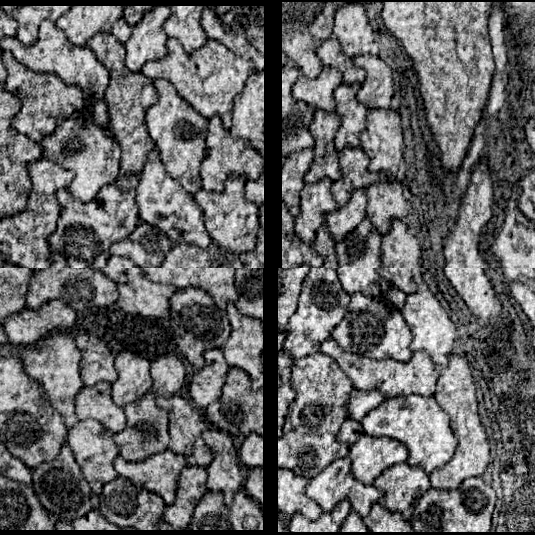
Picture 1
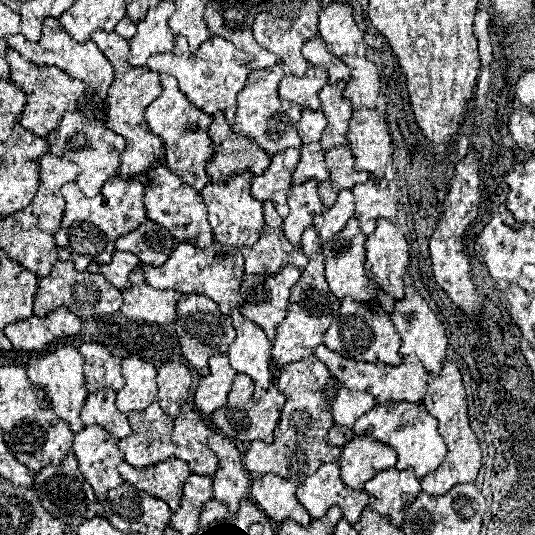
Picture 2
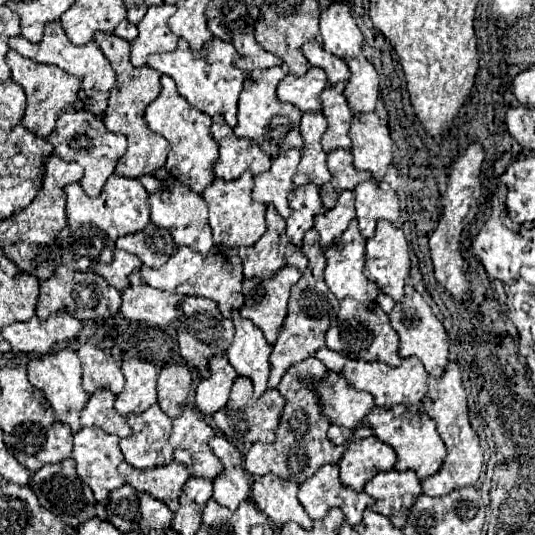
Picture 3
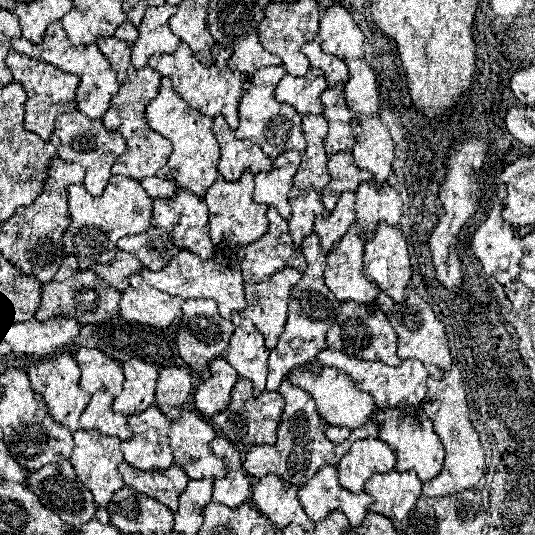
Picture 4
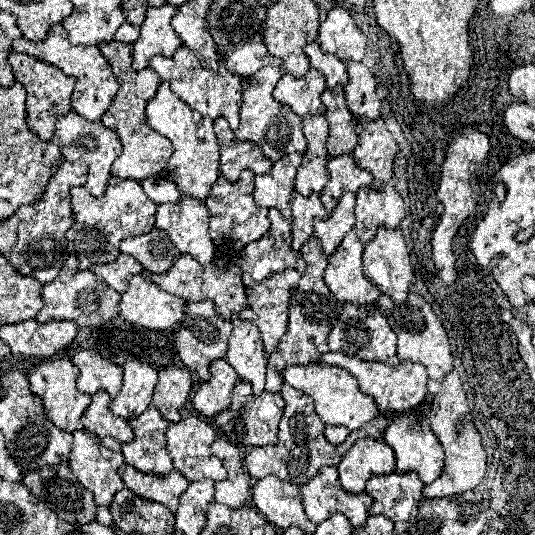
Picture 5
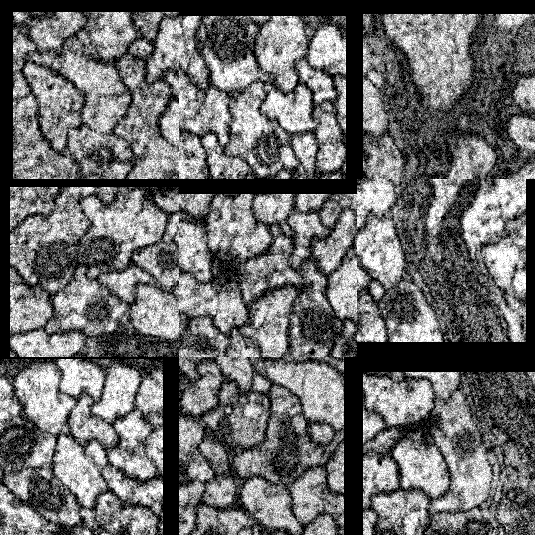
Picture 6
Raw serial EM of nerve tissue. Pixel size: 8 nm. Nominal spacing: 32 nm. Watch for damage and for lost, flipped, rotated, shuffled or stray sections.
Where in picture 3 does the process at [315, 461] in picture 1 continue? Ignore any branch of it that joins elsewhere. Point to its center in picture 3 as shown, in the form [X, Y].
[301, 447]

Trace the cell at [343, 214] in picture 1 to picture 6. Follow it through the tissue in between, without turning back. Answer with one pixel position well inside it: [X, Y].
[329, 252]

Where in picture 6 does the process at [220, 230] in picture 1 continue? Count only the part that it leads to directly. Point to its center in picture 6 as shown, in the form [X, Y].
[234, 236]

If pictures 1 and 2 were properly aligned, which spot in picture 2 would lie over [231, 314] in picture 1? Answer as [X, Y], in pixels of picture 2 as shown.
[236, 319]

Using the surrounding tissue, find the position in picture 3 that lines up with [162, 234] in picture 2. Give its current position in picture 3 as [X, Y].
[162, 234]

